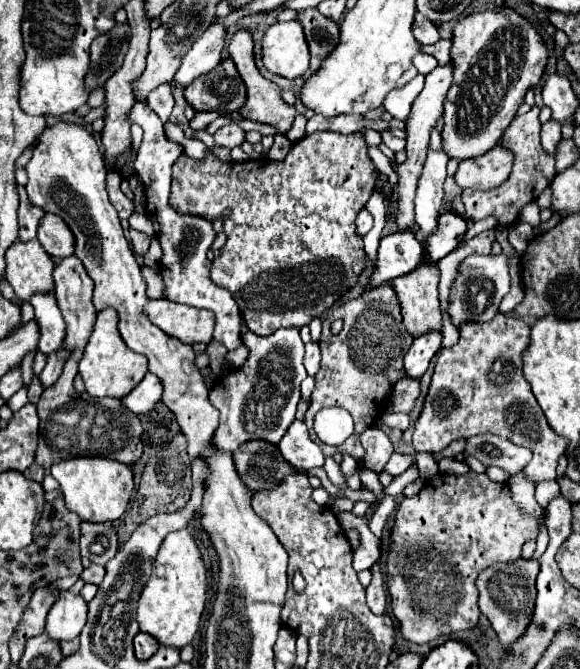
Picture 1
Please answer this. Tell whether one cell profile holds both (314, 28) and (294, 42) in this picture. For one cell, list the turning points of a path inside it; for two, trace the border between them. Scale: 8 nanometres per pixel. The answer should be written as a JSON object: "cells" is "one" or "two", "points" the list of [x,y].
{"cells":"two","points":[[297,20],[301,23],[301,26],[304,27],[305,38],[306,41],[308,41],[309,45],[309,74]]}

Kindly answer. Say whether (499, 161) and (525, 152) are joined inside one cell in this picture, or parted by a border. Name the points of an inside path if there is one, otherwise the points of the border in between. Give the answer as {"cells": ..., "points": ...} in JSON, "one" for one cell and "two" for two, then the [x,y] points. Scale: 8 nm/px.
{"cells":"two","points":[[461,190],[473,189],[487,191],[504,183],[504,181],[510,176],[513,167],[514,156],[513,151],[507,150],[502,145],[502,143]]}

